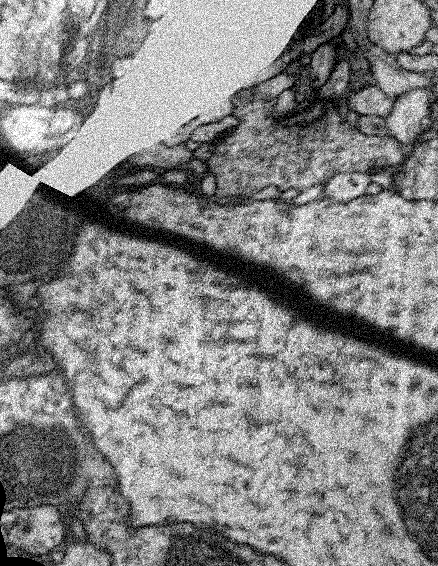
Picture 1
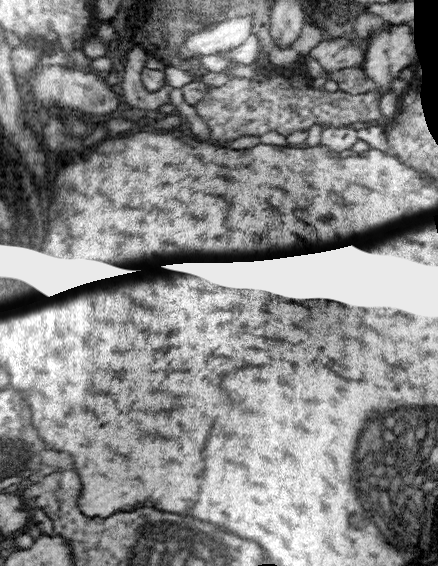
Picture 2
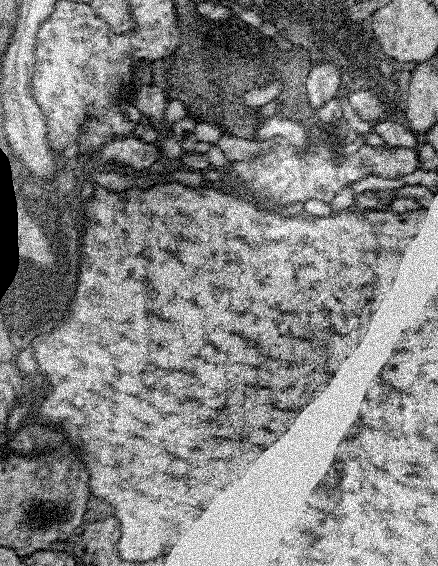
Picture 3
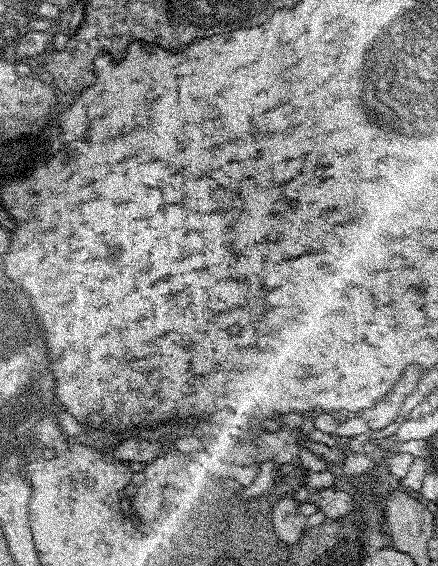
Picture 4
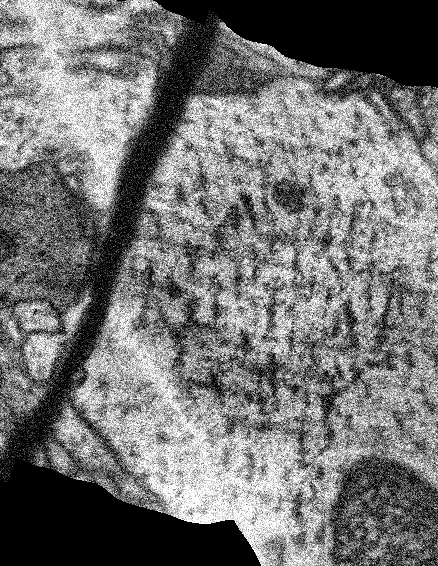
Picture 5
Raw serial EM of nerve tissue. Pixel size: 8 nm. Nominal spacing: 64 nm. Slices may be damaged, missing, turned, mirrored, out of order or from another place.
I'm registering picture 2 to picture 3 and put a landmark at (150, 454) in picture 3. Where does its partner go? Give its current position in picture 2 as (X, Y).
(96, 405)

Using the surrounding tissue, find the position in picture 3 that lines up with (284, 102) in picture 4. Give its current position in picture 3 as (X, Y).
(360, 540)

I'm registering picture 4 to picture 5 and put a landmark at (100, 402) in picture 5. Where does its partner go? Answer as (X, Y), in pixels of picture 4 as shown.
(362, 386)

